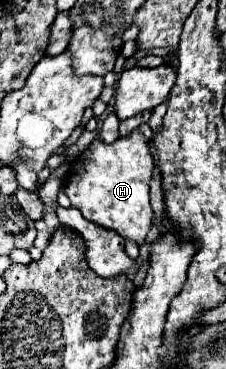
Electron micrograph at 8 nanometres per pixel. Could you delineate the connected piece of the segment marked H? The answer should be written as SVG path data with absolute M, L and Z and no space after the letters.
M133 130L129 136L115 140L113 144L103 144L93 140L91 146L79 156L69 174L65 194L71 200L83 218L115 230L125 240L133 240L139 246L145 242L145 236L151 226L151 204L149 204L149 182L153 176L153 158L149 152L149 142L139 130Z

